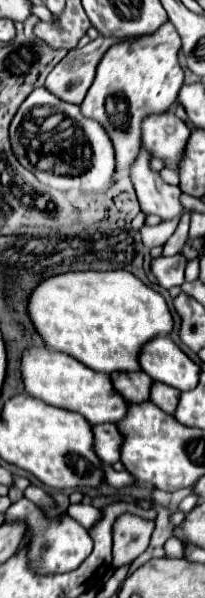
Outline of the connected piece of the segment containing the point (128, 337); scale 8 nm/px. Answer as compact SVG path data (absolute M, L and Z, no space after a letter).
M107 270L107 272L65 272L59 276L51 276L33 288L27 314L35 328L35 332L43 338L43 342L61 350L79 362L87 364L97 372L137 372L137 348L151 340L153 336L167 336L173 330L171 312L159 292L145 286L139 278L125 270Z

